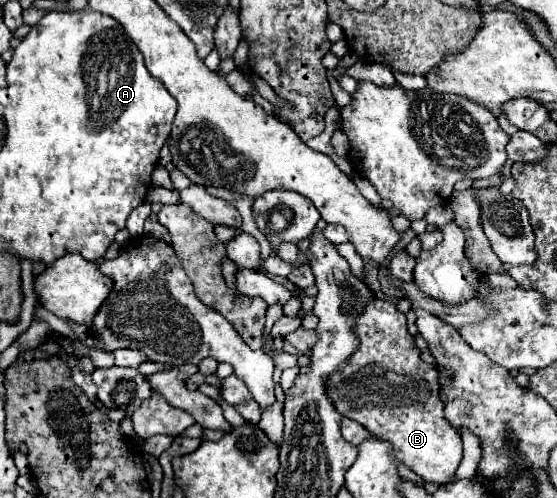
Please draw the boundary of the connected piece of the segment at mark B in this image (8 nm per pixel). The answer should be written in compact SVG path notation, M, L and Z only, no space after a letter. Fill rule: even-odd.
M376 298L376 302L370 302L364 308L360 320L356 320L356 336L360 338L360 348L352 354L352 358L348 358L348 362L344 362L332 380L328 380L328 392L336 410L342 416L360 422L370 434L390 442L402 464L414 470L424 482L454 482L456 468L462 462L462 440L458 430L444 418L438 370L420 358L420 350L416 348L414 338L406 328L406 316L400 314L390 300Z

